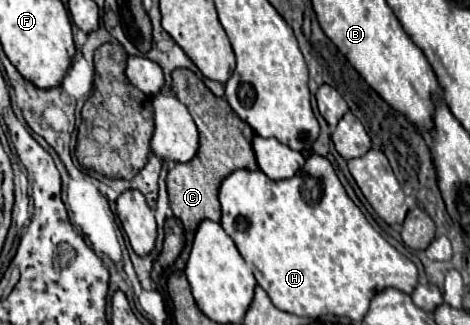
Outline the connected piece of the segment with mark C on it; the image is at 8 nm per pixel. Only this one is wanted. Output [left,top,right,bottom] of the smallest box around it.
[166,69,258,241]

